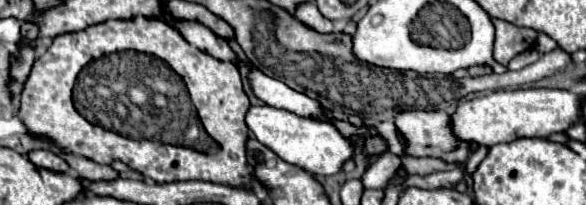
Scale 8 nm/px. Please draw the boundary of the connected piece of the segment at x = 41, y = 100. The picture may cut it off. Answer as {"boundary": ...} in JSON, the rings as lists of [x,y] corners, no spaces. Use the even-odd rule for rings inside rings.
{"boundary":[[[137,16],[131,20],[107,20],[79,32],[59,34],[47,52],[37,58],[25,82],[19,118],[31,132],[51,138],[65,152],[91,158],[99,164],[121,160],[155,182],[209,180],[217,184],[251,188],[253,170],[245,160],[245,140],[249,136],[249,128],[245,124],[247,108],[249,98],[243,90],[237,64],[207,56],[207,52],[191,46],[161,18]],[[127,48],[135,48],[135,52],[151,52],[153,56],[167,60],[167,64],[171,64],[171,68],[187,80],[191,100],[195,100],[195,108],[199,108],[199,120],[203,120],[203,128],[207,128],[209,136],[219,144],[219,154],[203,156],[201,152],[191,152],[191,148],[171,148],[171,144],[151,144],[151,140],[123,140],[123,136],[115,136],[115,132],[103,132],[103,128],[87,124],[87,120],[71,108],[71,84],[75,84],[79,68],[83,68],[87,60],[103,56],[103,52],[121,52]]]}

